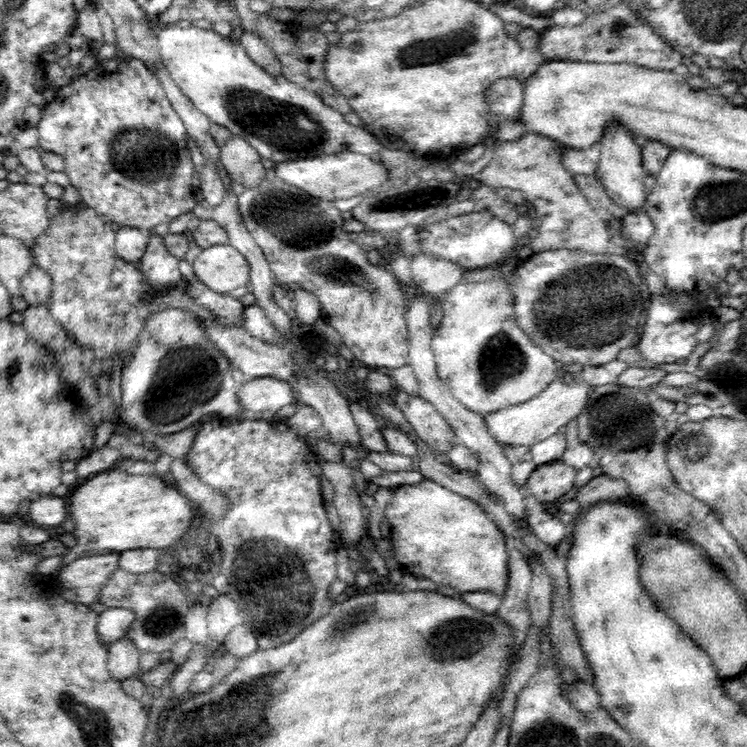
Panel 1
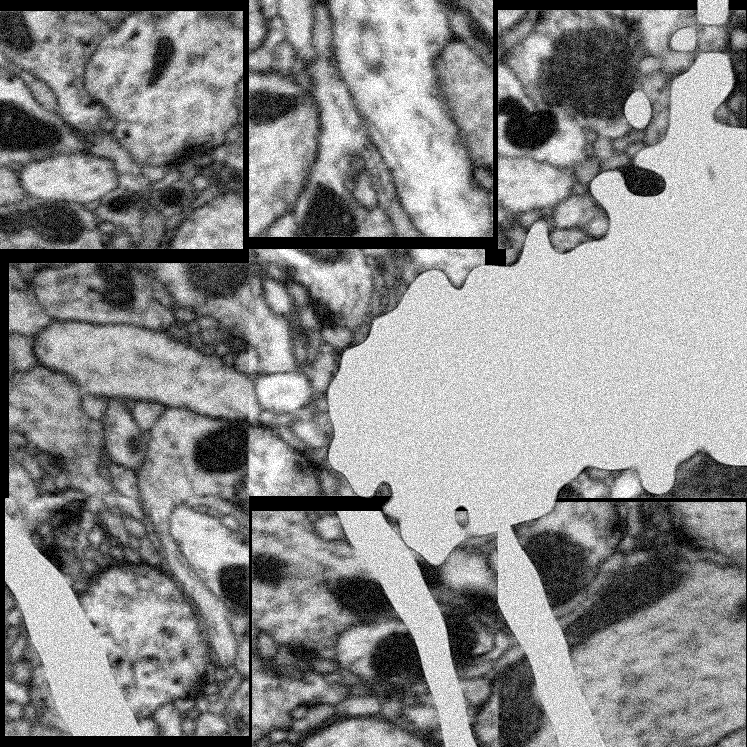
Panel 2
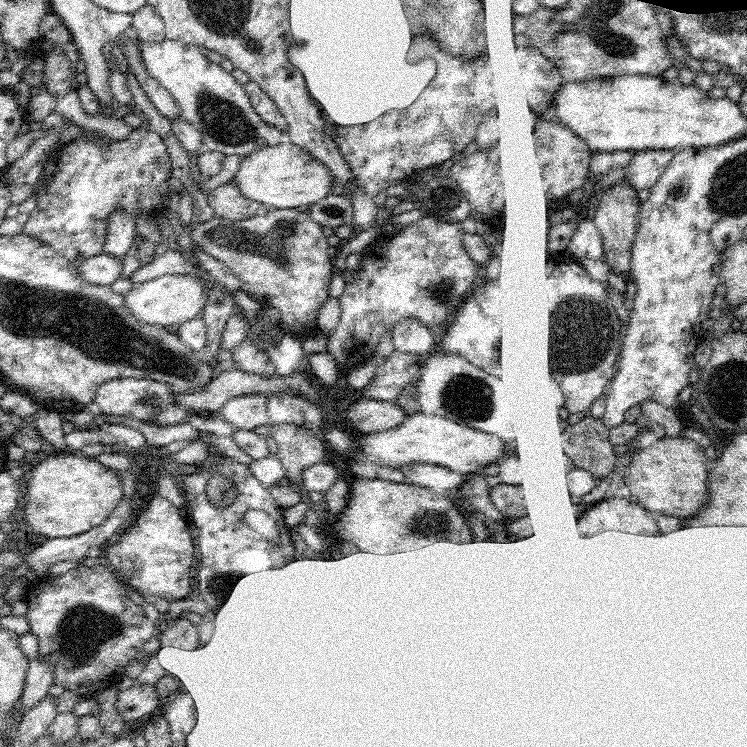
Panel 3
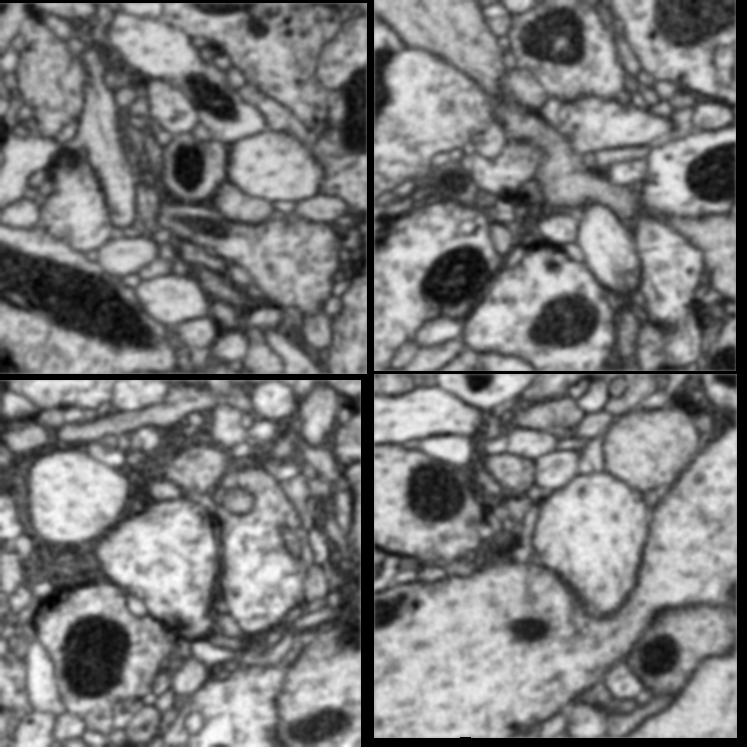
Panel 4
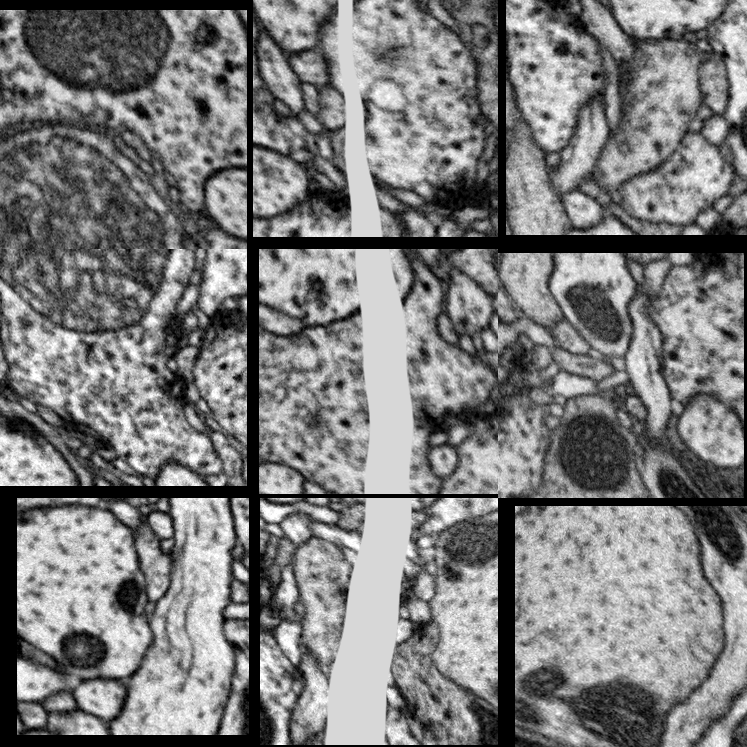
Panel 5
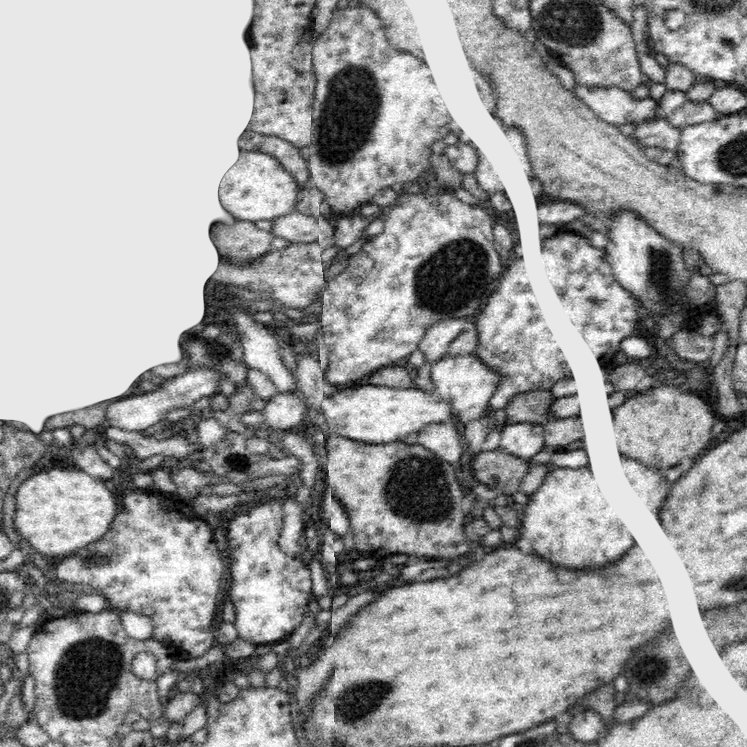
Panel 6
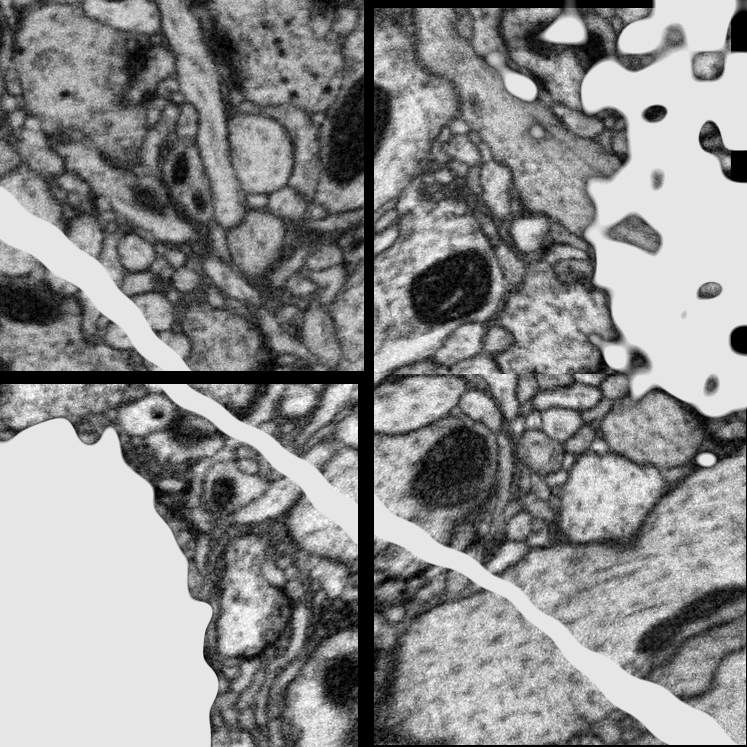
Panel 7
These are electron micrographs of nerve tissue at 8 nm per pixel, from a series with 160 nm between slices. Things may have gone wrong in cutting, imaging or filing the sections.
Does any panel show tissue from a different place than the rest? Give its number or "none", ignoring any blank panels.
5

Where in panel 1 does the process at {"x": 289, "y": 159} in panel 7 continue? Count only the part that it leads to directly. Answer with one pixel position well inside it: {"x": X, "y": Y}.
{"x": 340, "y": 177}

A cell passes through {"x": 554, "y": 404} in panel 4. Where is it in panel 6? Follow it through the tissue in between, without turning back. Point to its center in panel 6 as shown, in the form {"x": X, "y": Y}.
{"x": 528, "y": 408}

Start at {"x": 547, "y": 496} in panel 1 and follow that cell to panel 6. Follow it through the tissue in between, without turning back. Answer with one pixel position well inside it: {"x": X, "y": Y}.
{"x": 504, "y": 472}

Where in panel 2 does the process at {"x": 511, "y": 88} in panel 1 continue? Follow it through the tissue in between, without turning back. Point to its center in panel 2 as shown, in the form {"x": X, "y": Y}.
{"x": 19, "y": 349}

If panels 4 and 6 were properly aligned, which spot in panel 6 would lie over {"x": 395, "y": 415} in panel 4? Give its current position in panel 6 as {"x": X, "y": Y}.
{"x": 395, "y": 412}

